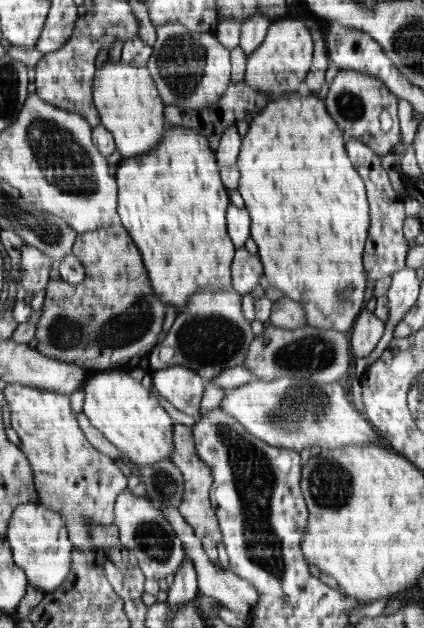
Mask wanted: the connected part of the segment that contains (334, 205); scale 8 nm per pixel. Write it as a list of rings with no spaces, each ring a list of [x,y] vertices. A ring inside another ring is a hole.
[[[299,92],[286,94],[283,97],[268,102],[266,107],[260,110],[260,113],[252,119],[250,129],[246,137],[241,139],[241,149],[237,159],[238,172],[240,172],[240,181],[238,190],[245,202],[245,209],[249,212],[251,218],[251,238],[256,242],[257,253],[261,257],[264,268],[264,276],[270,286],[275,287],[284,293],[284,296],[297,301],[305,309],[307,325],[318,327],[318,329],[331,329],[339,332],[346,332],[350,327],[354,327],[354,319],[358,319],[364,303],[364,283],[366,283],[366,268],[362,263],[362,254],[364,253],[364,244],[369,237],[371,229],[371,203],[366,196],[366,189],[363,180],[356,172],[356,169],[350,163],[346,155],[347,147],[344,147],[342,139],[343,130],[336,123],[334,117],[328,115],[324,101],[316,97],[316,93],[309,95],[300,95]]]

